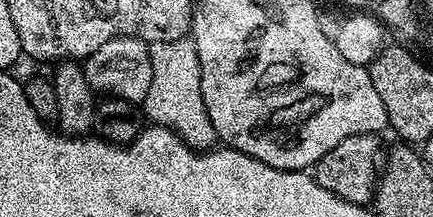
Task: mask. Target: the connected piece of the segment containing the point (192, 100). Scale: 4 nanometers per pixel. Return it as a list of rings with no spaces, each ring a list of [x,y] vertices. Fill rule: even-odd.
[[[192,39],[155,42],[149,45],[151,58],[151,86],[147,90],[143,107],[154,125],[176,132],[190,148],[209,150],[218,143],[208,110],[201,97],[201,74],[198,71],[196,46]]]

